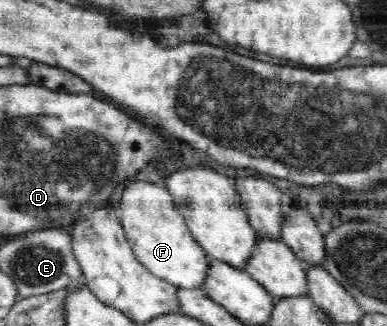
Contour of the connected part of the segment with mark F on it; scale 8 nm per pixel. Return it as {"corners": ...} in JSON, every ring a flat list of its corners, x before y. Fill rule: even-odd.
{"corners":[[153,182,126,183,120,209,122,227,134,255,155,275,185,289,203,287,208,273,208,254,193,238,184,216,176,209,166,186]]}

